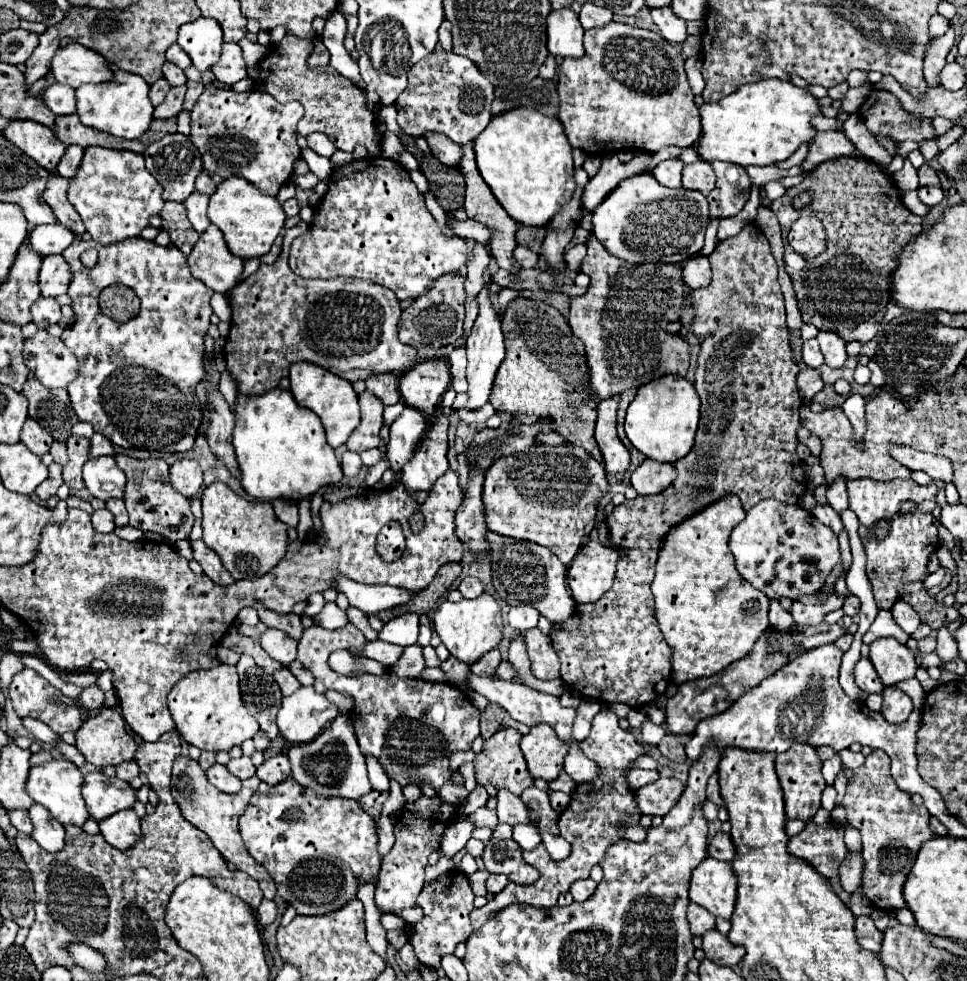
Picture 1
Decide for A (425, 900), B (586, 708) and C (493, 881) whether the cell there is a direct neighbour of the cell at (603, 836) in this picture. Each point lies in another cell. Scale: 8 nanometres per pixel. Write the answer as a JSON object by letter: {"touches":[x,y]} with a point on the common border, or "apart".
{"A":{"touches":[470,919]},"B":{"touches":[591,727]},"C":{"touches":[502,889]}}

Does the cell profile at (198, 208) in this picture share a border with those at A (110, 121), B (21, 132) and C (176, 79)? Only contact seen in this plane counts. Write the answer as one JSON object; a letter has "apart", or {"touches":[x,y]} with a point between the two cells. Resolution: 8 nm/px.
{"A":"apart","B":"apart","C":"apart"}

